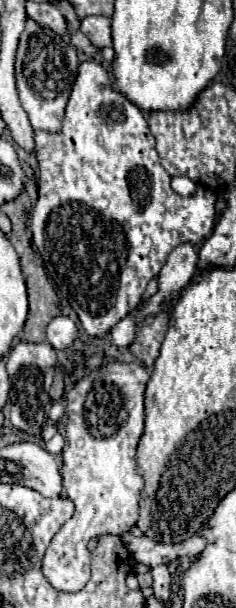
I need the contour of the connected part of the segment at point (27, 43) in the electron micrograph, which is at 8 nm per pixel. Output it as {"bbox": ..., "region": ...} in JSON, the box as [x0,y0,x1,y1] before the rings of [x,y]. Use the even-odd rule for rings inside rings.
{"bbox":[16,19,78,131],"region":[[[26,19],[26,29],[20,35],[20,45],[16,51],[16,87],[20,95],[20,105],[28,113],[34,129],[56,131],[64,117],[64,109],[78,77],[78,55],[64,37],[56,35],[48,27],[40,27],[34,19]]]}

